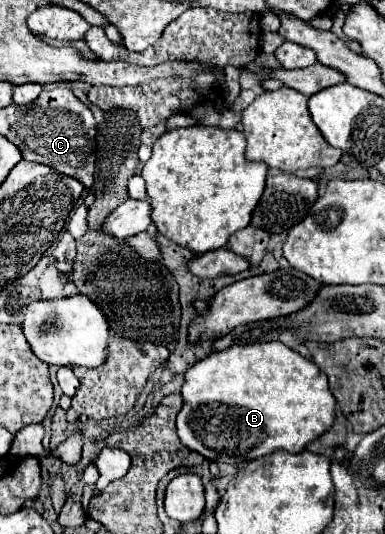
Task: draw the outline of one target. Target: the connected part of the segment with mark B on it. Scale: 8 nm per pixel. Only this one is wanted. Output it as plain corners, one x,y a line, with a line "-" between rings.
281,342
231,346
221,352
211,352
185,372
181,396
183,408
177,414
177,434
181,444
205,458
215,458
217,462
227,464
251,462
273,454
275,450
297,454
333,424
335,410
335,398
327,386
327,376
315,362
287,346
281,346

